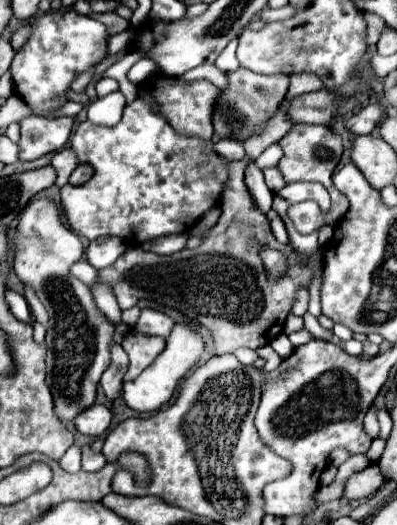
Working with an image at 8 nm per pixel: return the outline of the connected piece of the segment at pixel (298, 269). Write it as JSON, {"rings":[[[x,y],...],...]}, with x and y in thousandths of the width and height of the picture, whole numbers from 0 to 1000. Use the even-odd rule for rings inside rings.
{"rings":[[[728,190],[713,194],[703,213],[617,270],[617,301],[577,309],[577,347],[567,350],[557,373],[562,408],[531,446],[516,450],[511,465],[491,476],[456,476],[431,488],[401,488],[365,480],[360,472],[320,472],[285,507],[244,518],[244,537],[275,541],[305,590],[345,583],[355,571],[401,571],[426,587],[451,590],[466,606],[506,617],[526,629],[542,674],[582,674],[597,663],[647,663],[678,655],[713,632],[723,594],[738,583],[743,552],[753,545],[778,545],[793,510],[809,510],[809,484],[798,480],[773,503],[758,503],[743,476],[728,465],[703,465],[678,434],[673,411],[647,408],[637,381],[612,347],[622,312],[632,312],[678,274],[708,267],[743,232],[728,232],[723,217]],[[632,457],[647,457],[647,469],[627,469]],[[652,472],[713,472],[728,514],[718,530],[678,533],[673,514],[652,491]]]}

